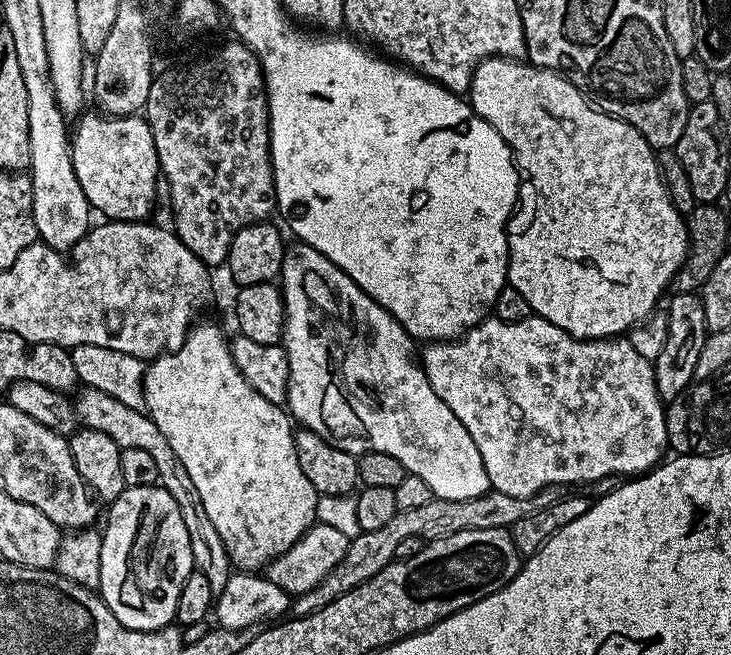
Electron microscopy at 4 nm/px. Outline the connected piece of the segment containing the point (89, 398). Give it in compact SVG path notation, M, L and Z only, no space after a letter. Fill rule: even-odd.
M17 380L7 389L6 395L8 395L6 402L10 406L14 406L14 410L22 410L22 414L30 414L30 418L34 418L34 422L42 422L42 426L55 432L71 434L77 431L78 425L80 425L114 438L114 442L118 442L120 449L147 450L158 466L159 487L168 492L170 498L174 498L176 508L182 510L184 532L190 534L193 569L206 574L206 578L210 582L210 590L214 593L217 594L223 590L229 576L234 572L232 560L226 554L226 546L222 546L222 538L218 538L216 524L210 522L210 516L202 507L202 498L198 495L198 489L195 488L190 474L186 474L186 466L182 466L178 454L174 450L170 450L170 442L166 442L166 438L162 438L162 430L158 430L158 426L154 426L147 411L125 406L123 402L118 402L118 398L110 398L110 394L102 394L102 390L93 388L77 391L75 393L75 396L77 395L76 405L72 405L65 393L55 392L44 384L29 380Z

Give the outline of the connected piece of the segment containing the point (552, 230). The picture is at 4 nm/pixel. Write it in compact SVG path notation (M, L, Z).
M491 56L490 59L483 60L474 70L472 84L466 96L473 110L483 120L490 122L490 126L494 126L498 134L502 134L502 138L512 150L517 169L527 179L528 176L532 179L532 184L540 195L541 204L536 208L536 217L533 218L532 225L517 236L515 233L508 241L508 284L514 290L518 290L518 294L522 294L526 302L530 302L535 315L566 330L566 334L574 338L610 340L623 337L635 324L640 324L650 313L657 311L659 304L656 303L659 302L660 295L664 291L669 291L676 272L683 266L688 256L688 226L685 217L676 209L666 190L660 173L660 164L656 160L656 152L648 145L646 138L642 138L637 128L616 116L597 110L588 97L579 88L575 88L563 74L552 72L548 68L538 68L524 60L509 60L507 56Z

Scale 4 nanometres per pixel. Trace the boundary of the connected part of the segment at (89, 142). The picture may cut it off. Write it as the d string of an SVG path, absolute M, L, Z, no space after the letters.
M85 111L75 121L76 130L70 136L70 151L74 162L74 174L78 178L78 186L82 186L82 194L86 194L89 209L101 212L101 217L109 221L131 220L144 222L152 212L152 203L156 200L156 179L161 179L158 154L154 150L154 134L150 134L150 126L143 115L106 116L99 111Z

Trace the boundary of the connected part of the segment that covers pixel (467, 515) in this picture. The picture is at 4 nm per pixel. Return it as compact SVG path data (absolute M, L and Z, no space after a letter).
M551 484L549 488L535 492L526 500L514 498L514 494L502 494L495 490L489 490L478 498L462 498L461 500L434 498L430 502L426 502L426 506L417 506L414 510L397 510L394 518L390 518L390 522L386 522L386 526L380 527L379 530L361 532L359 536L351 537L342 562L338 562L338 566L334 566L334 570L330 570L330 574L326 574L326 578L322 578L322 582L318 582L318 586L314 586L314 590L297 596L291 601L291 615L298 617L314 614L318 610L322 610L322 606L330 606L330 602L334 602L334 598L342 598L342 594L346 594L350 590L362 586L362 582L374 578L374 574L378 574L378 570L382 570L396 559L394 550L397 549L402 538L415 537L427 542L450 534L458 534L462 530L494 530L495 528L508 530L511 529L514 522L518 522L518 518L526 518L526 514L530 514L534 510L554 506L554 502L558 502L565 495L565 489L561 485Z

